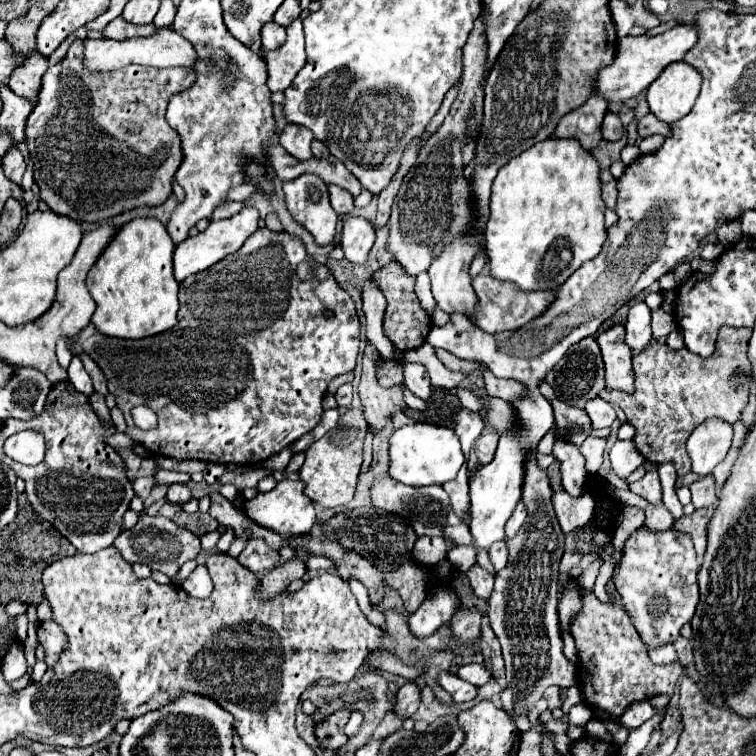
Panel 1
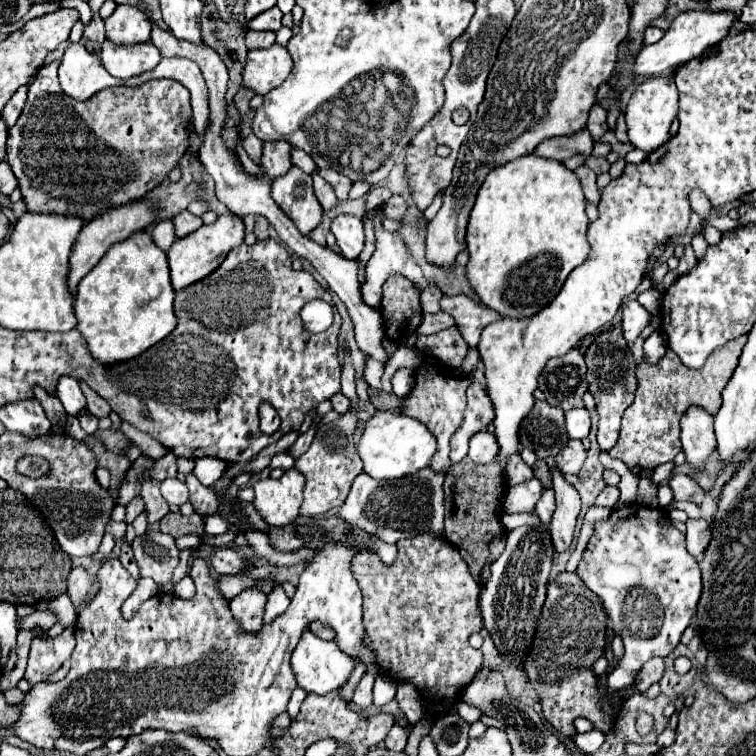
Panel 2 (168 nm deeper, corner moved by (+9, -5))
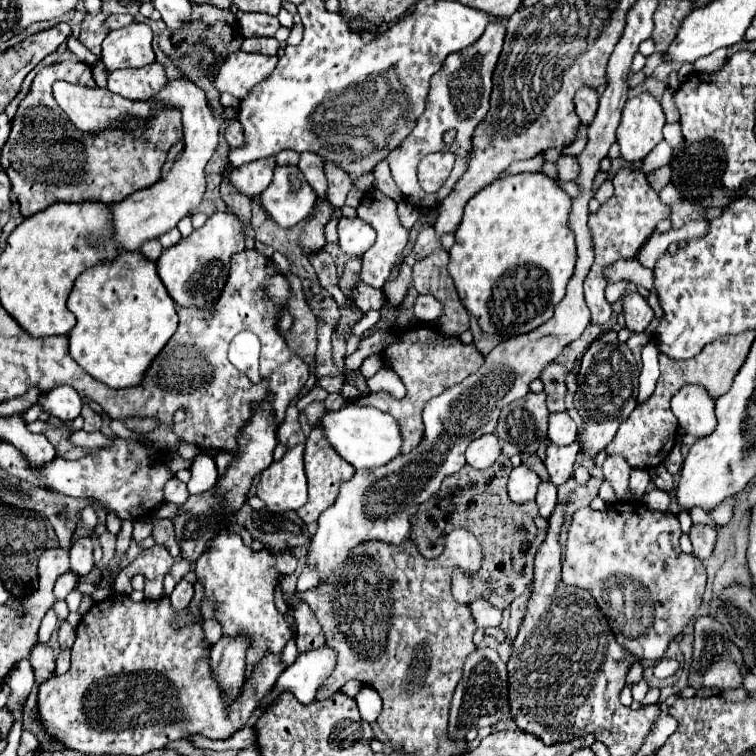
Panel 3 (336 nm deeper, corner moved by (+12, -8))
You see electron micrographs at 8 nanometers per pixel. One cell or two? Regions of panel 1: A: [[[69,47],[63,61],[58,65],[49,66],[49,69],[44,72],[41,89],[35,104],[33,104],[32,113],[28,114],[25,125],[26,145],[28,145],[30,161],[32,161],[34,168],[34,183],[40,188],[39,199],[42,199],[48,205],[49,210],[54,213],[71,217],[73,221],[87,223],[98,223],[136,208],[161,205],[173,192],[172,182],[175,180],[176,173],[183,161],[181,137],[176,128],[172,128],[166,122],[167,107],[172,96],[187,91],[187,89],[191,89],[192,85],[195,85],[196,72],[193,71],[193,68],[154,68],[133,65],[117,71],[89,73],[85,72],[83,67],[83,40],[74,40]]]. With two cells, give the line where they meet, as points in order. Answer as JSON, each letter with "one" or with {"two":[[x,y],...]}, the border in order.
{"A":"one"}

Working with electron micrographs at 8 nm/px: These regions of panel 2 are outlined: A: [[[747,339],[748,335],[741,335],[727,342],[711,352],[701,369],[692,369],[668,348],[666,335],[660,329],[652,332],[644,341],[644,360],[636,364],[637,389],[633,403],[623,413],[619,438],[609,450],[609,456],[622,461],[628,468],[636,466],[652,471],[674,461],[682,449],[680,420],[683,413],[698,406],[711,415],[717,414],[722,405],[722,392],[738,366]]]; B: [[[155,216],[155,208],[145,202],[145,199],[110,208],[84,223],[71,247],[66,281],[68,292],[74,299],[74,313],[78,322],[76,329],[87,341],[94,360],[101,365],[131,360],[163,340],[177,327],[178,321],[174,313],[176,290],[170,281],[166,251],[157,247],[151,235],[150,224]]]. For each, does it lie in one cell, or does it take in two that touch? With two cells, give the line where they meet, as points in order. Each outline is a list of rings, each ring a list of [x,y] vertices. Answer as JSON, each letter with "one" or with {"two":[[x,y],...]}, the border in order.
{"A":{"two":[[667,346],[665,353],[655,362],[644,359]]},"B":{"two":[[149,228],[134,231],[124,239],[117,241],[77,283],[73,298]]}}

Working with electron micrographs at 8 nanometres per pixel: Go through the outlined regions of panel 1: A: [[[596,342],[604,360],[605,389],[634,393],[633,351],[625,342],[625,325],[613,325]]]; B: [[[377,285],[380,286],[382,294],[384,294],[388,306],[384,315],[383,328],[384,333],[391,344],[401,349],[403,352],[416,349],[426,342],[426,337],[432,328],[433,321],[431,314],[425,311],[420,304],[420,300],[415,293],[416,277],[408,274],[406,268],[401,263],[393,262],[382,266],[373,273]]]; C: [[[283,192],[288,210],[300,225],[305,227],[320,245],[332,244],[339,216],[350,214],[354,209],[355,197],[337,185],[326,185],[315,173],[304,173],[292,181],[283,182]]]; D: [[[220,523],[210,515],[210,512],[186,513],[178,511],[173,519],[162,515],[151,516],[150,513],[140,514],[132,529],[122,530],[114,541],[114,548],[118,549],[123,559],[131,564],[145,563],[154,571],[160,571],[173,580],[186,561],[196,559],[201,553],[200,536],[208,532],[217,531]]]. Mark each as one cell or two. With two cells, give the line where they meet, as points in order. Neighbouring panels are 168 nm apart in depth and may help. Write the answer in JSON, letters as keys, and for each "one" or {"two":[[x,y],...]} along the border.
{"A":"one","B":"one","C":{"two":[[327,186],[330,205],[339,215]]},"D":{"two":[[171,520],[185,527],[199,536]]}}

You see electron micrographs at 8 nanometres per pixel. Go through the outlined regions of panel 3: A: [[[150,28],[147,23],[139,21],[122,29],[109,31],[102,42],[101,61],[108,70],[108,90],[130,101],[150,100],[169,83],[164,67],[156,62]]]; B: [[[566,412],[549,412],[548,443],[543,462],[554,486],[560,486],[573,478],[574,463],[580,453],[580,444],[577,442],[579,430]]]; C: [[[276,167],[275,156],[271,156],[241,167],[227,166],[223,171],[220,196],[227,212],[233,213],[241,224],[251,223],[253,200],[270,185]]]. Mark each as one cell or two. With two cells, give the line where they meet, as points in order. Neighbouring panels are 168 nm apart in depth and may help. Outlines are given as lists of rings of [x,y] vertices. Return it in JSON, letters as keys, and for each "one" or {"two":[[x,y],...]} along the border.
{"A":{"two":[[155,62],[152,61],[140,67],[124,67],[108,72]]},"B":{"two":[[576,442],[574,441],[566,445],[548,443]]},"C":{"two":[[231,168],[225,175],[226,180],[236,190],[252,200]]}}

